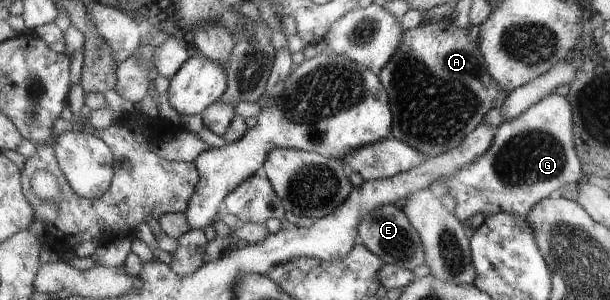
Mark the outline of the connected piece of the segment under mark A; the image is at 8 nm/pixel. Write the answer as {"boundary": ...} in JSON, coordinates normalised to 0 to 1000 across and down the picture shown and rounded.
{"boundary":[[[738,57],[721,73],[692,70],[684,90],[664,100],[654,170],[641,197],[641,217],[634,217],[634,230],[625,243],[625,270],[634,283],[634,310],[648,317],[644,457],[661,477],[667,470],[680,497],[693,503],[698,533],[759,483],[759,470],[782,430],[795,383],[811,357],[825,357],[834,330],[834,310],[818,297],[816,273],[798,230],[798,197],[785,143],[769,130],[769,100],[769,90],[749,90]]]}

